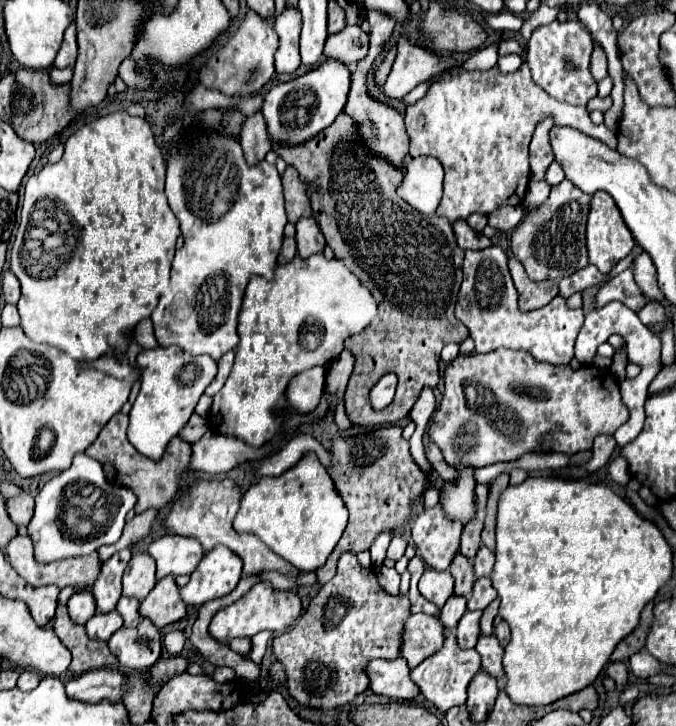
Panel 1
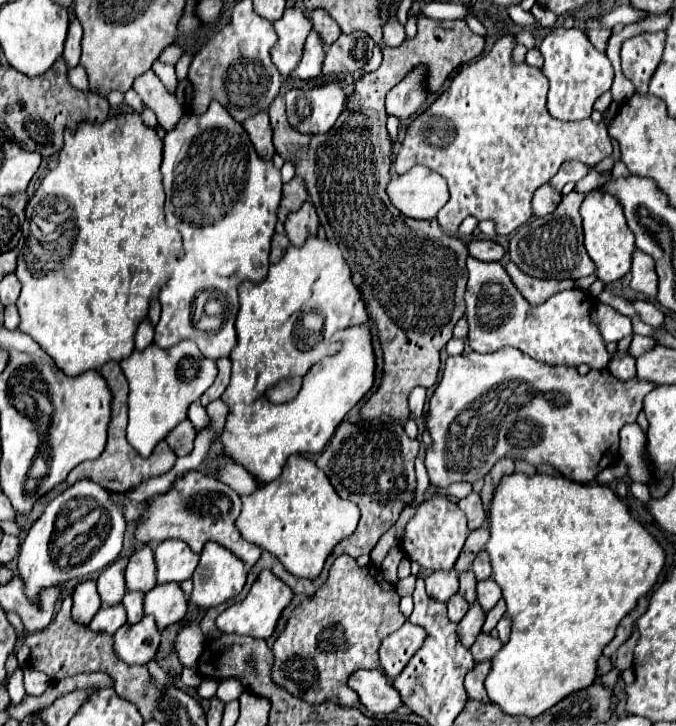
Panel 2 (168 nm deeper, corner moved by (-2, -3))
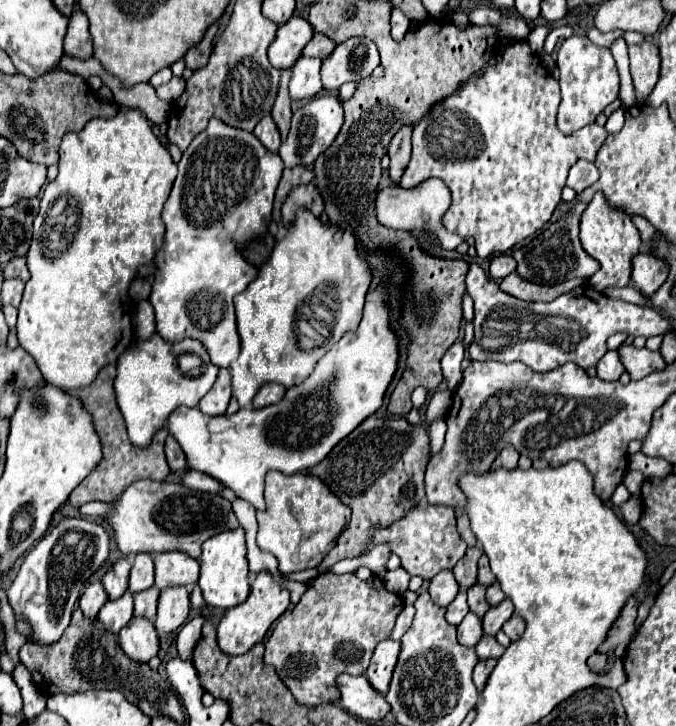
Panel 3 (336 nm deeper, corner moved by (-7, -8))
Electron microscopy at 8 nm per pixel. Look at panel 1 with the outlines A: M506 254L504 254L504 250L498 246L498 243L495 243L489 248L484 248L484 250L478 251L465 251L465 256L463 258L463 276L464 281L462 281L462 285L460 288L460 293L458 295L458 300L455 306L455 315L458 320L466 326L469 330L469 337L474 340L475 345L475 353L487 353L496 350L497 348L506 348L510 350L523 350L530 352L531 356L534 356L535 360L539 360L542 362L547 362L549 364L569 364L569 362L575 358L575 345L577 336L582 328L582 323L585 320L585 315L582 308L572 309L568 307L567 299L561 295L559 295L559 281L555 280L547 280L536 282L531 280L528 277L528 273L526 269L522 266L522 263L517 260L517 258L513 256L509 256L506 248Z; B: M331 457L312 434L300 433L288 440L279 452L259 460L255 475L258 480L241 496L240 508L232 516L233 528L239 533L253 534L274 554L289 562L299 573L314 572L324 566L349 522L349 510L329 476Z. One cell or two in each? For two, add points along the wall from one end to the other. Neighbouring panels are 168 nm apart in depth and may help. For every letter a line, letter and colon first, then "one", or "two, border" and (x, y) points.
A: two, border (508, 255), (506, 265), (518, 294), (518, 307), (522, 311), (541, 307), (558, 295)
B: two, border (327, 468), (313, 451), (306, 451), (297, 462), (281, 474), (258, 478)

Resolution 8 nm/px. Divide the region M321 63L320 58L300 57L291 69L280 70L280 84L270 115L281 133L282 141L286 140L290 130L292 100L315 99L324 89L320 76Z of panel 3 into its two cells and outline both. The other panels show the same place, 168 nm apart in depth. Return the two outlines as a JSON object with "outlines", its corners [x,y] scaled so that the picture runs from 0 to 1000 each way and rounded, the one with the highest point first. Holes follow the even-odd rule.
{"outlines":[[[[444,79],[429,95],[432,105],[426,116],[430,138],[457,139],[478,124],[473,80]]],[[[429,95],[414,96],[414,116],[411,118],[407,142],[404,142],[399,158],[416,183],[417,194],[423,193],[432,167],[430,134],[428,129],[426,116],[432,101]]]]}

